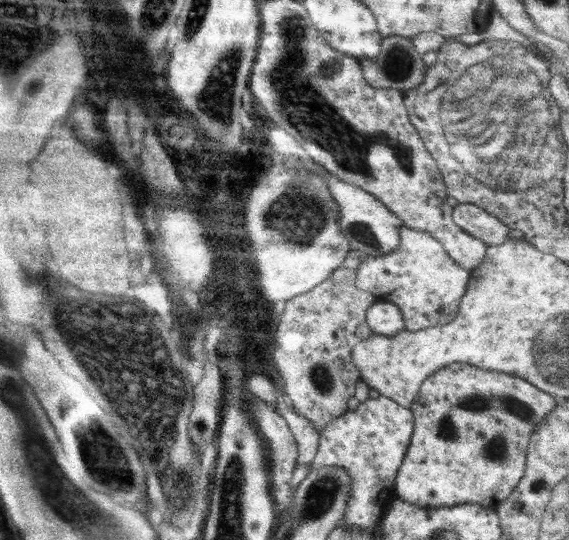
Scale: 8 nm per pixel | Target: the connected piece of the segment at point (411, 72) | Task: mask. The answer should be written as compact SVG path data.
M398 36L383 38L380 54L374 59L360 60L360 67L362 67L362 77L366 83L376 89L395 89L403 93L424 82L424 75L428 69L422 60L422 55L416 53L410 39Z

